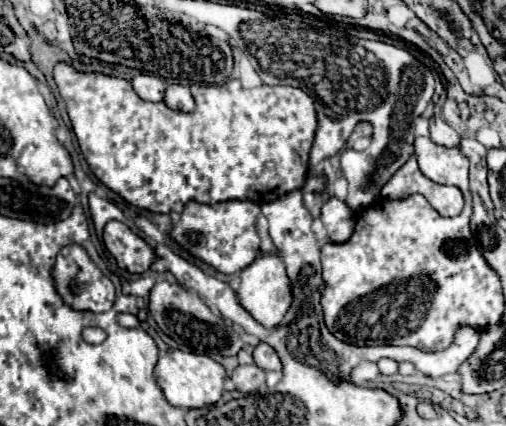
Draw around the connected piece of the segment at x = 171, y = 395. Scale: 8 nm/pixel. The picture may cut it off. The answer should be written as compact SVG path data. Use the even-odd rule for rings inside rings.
M169 350L167 354L163 354L157 360L153 376L169 404L173 404L177 408L185 408L185 410L187 408L207 408L207 406L215 404L223 394L225 368L205 354Z

